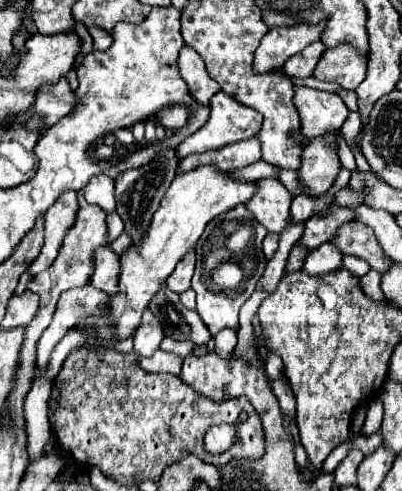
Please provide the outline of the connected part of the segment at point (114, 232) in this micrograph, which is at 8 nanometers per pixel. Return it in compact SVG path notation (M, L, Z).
M107 213L107 227L109 227L109 243L111 243L123 233L121 217L117 213Z

